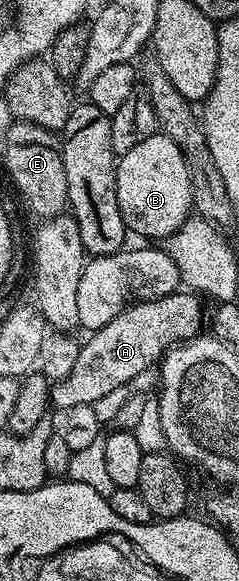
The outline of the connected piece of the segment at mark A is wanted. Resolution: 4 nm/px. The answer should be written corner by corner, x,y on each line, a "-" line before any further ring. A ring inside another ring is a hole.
179,290
174,293
170,293
164,297
159,297
152,300
137,301
130,304
125,310
121,311
116,315
108,324
106,324
102,329
93,331
89,336
88,340
84,340
80,345
80,350
78,356
72,367
72,372
63,381
57,381
49,387
49,405
54,409
69,409
76,405
97,405
98,401
108,397
112,392
116,391
118,388
126,385
128,382
132,381
134,378
138,377
140,374
144,373
146,370
152,369
163,359
164,353
168,351
171,347
178,343
184,343
185,340
191,340
193,337
201,333
202,326
202,304
200,302
201,297
197,293
189,292
186,290

